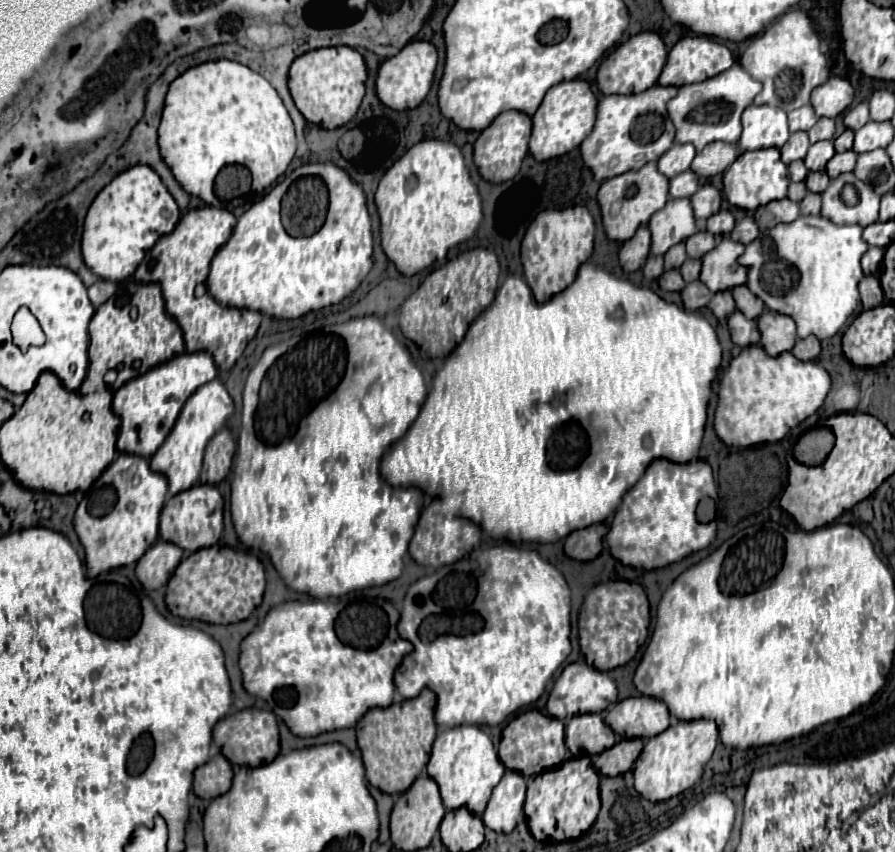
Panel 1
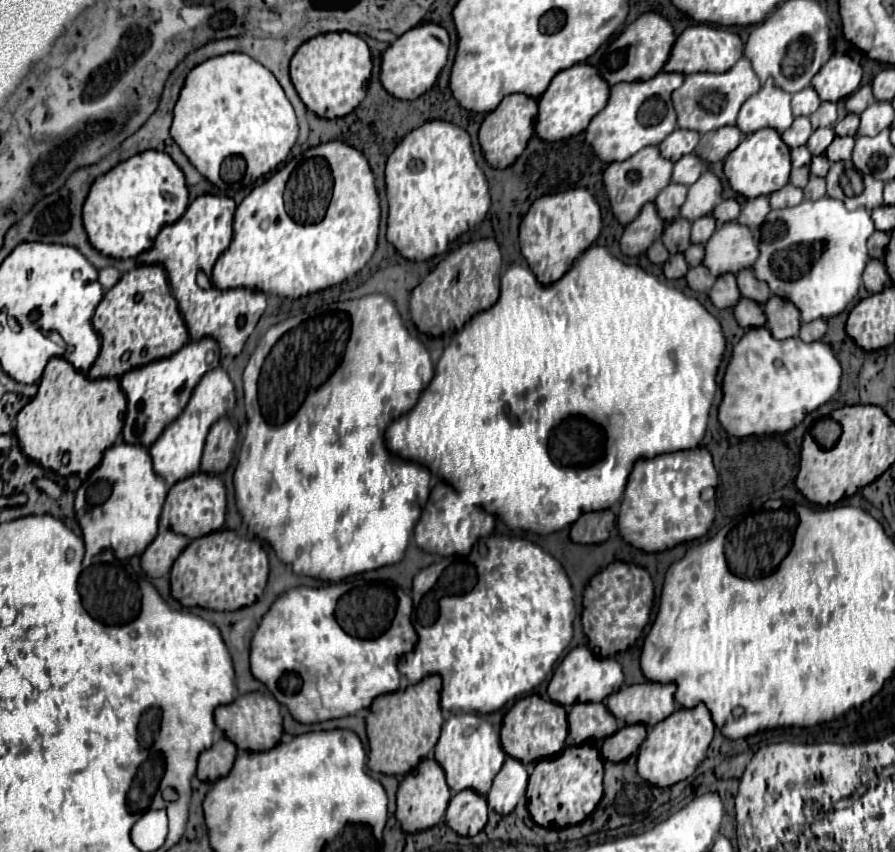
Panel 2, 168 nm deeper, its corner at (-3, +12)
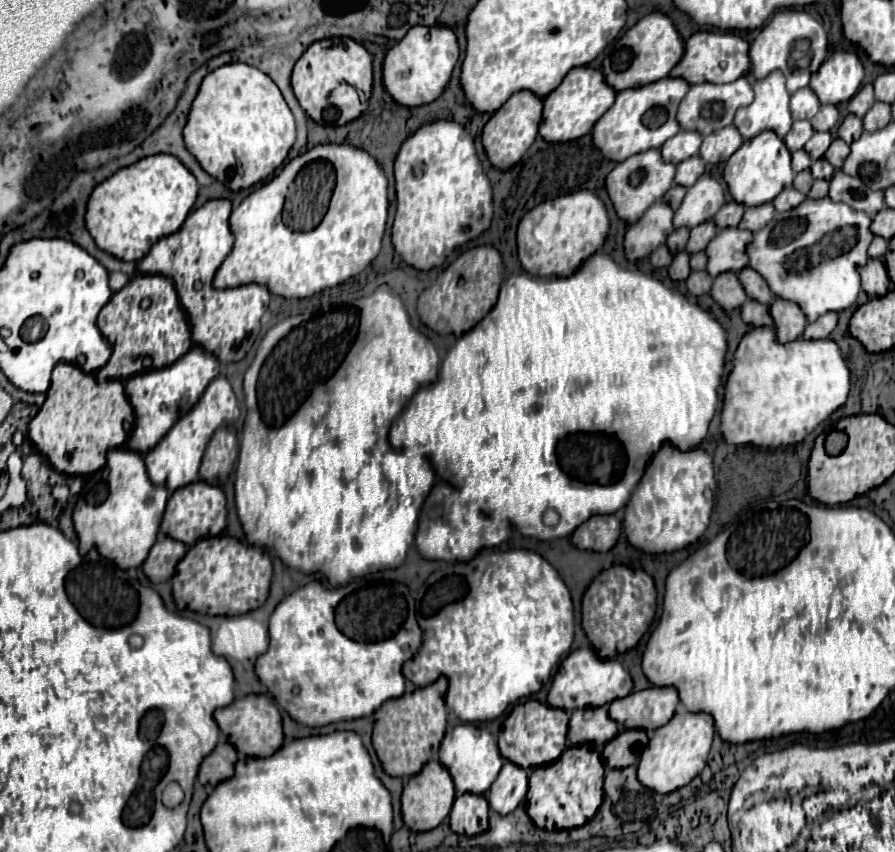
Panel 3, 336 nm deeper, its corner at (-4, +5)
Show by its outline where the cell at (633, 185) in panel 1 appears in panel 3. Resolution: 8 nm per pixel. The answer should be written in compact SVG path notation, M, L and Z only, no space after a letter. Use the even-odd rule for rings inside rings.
M654 148L634 154L624 162L616 164L616 168L606 176L606 190L610 194L616 214L626 222L636 222L650 204L662 200L662 196L670 190L674 174L676 174L676 166L666 164L660 156L660 150Z

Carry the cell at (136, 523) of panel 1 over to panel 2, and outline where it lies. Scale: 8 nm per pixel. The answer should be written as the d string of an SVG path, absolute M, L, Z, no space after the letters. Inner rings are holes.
M123 441L109 447L99 467L85 479L81 493L77 493L77 521L85 541L85 563L91 563L103 549L111 549L119 559L143 553L157 535L167 491L165 479L153 473L153 463L145 447Z

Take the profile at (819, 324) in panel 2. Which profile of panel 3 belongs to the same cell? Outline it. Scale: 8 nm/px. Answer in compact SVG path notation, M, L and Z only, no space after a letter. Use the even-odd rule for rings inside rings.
M826 312L822 314L814 324L808 324L802 338L806 340L818 340L818 338L828 338L828 334L836 328L838 324L838 314L836 312Z

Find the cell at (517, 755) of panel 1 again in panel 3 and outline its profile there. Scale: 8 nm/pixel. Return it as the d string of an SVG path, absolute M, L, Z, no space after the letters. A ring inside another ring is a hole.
M528 700L524 704L518 704L504 720L504 730L500 732L498 748L506 760L522 768L550 764L558 760L558 756L566 748L566 730L568 730L568 714L564 710L544 706L538 700Z

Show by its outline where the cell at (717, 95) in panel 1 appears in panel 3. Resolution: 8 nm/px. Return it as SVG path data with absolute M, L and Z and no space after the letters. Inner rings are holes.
M742 76L730 84L710 84L710 82L694 84L694 86L690 86L688 94L680 102L678 122L684 130L696 130L702 136L708 136L710 132L716 132L716 130L732 124L734 112L742 106L748 106L752 102L752 98L754 98L752 84L750 84L750 78L746 78L746 76Z

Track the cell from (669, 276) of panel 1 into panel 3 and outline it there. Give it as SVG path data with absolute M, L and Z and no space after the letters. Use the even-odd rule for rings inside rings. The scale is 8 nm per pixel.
M678 252L674 256L674 262L668 268L668 274L672 280L686 280L690 276L690 266L688 266L690 254L688 252Z

